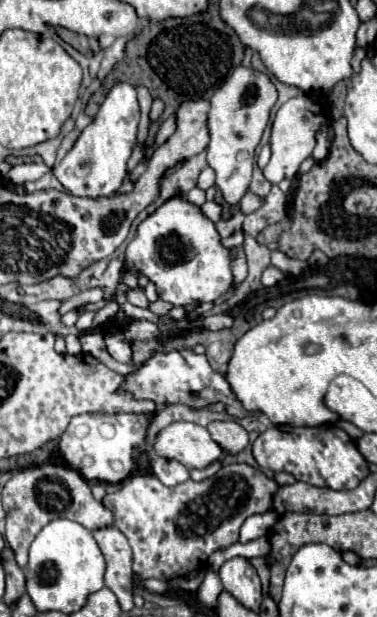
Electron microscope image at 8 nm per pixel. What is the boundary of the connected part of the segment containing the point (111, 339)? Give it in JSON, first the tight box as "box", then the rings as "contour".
{"box":[104,332,132,364],"contour":[[[118,332],[118,334],[106,334],[106,336],[104,336],[104,344],[106,344],[106,352],[108,352],[114,360],[124,362],[124,364],[130,362],[130,356],[132,356],[130,342],[124,338],[122,332]]]}

